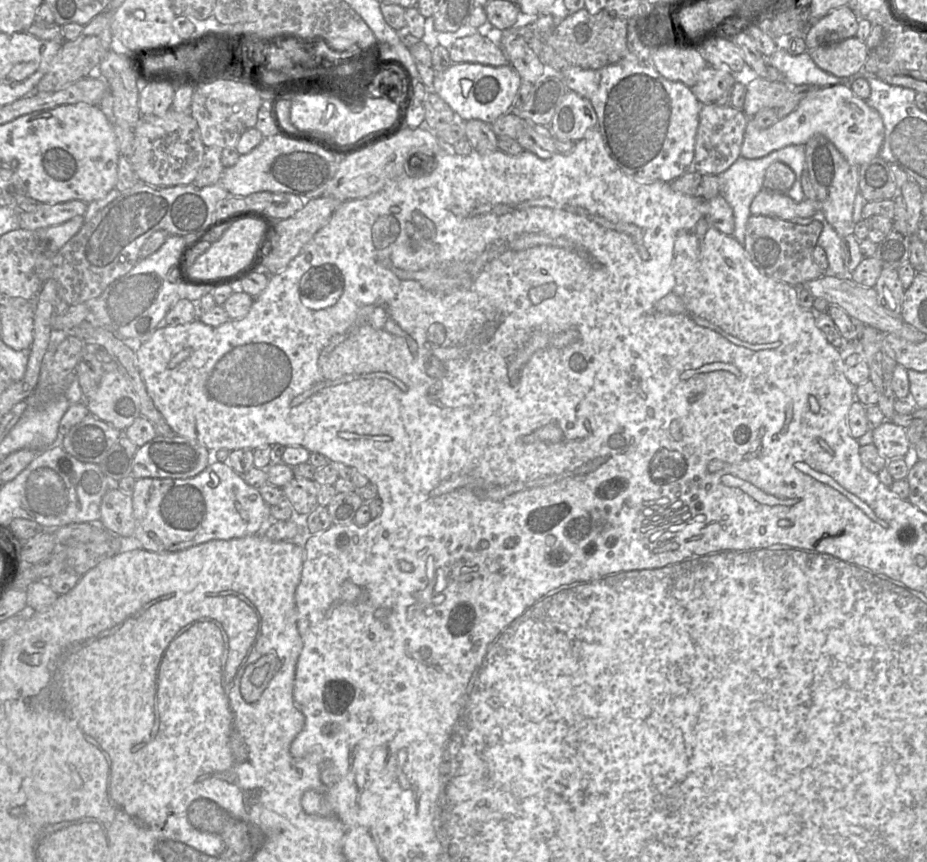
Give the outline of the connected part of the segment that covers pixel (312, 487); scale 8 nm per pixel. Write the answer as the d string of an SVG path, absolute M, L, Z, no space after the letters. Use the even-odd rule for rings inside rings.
M294 478L281 488L294 509L294 515L308 516L319 505L319 486L314 480Z

